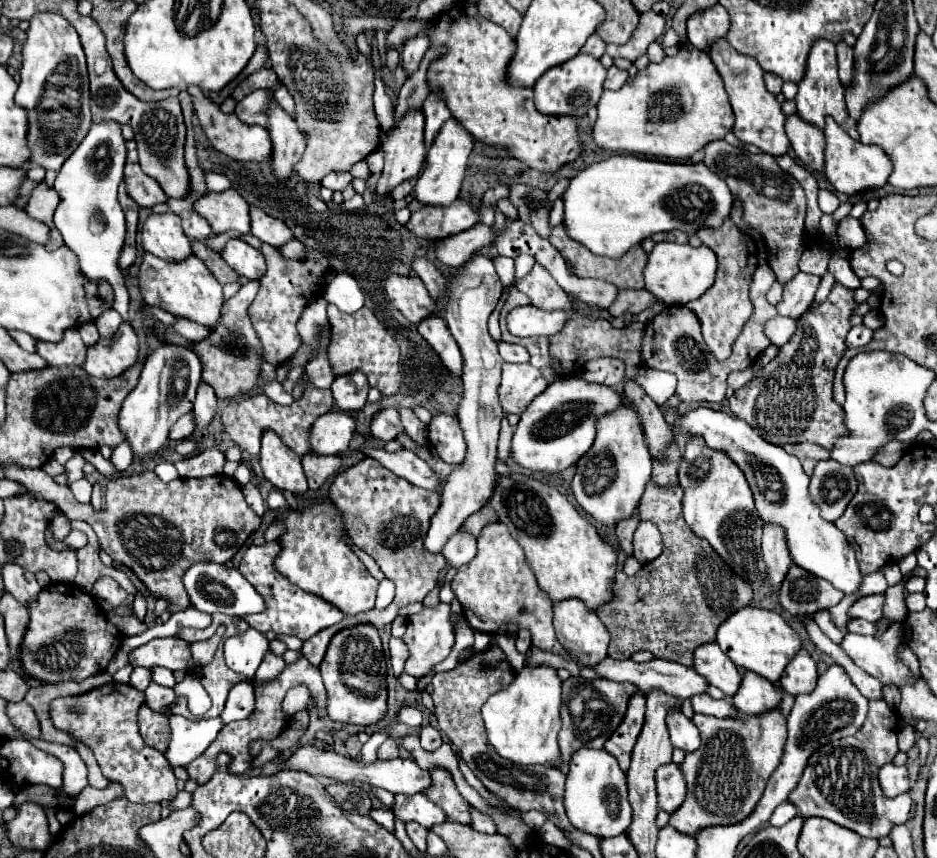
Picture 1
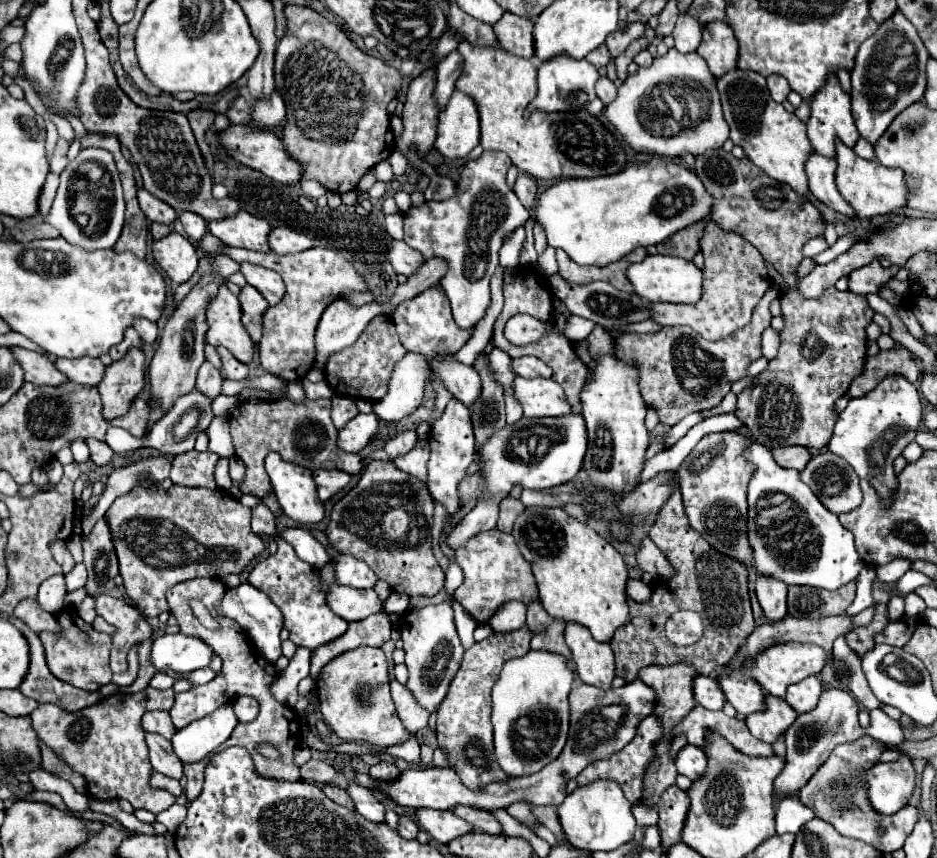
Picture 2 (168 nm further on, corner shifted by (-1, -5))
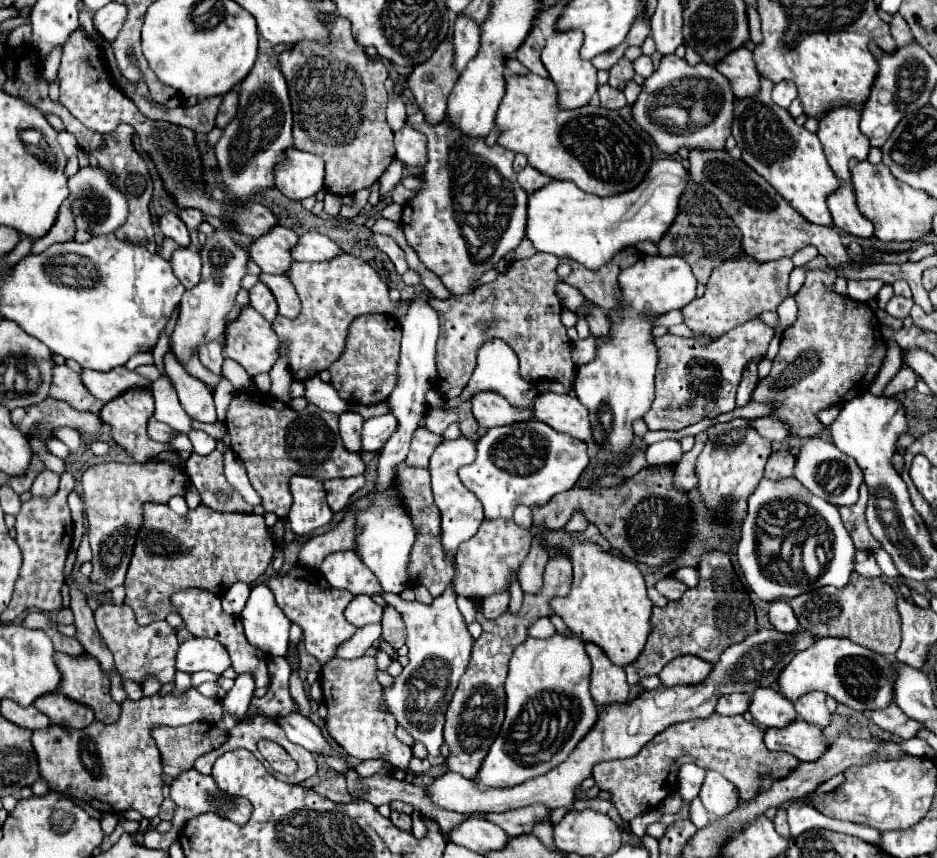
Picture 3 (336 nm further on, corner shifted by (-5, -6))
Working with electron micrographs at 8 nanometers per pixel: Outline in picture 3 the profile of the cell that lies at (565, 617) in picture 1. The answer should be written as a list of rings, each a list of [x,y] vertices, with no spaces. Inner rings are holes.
[[[585,643],[585,651],[591,659],[591,695],[597,707],[603,707],[613,701],[625,701],[629,697],[629,683],[625,679],[625,671],[611,663],[603,649],[595,643]]]

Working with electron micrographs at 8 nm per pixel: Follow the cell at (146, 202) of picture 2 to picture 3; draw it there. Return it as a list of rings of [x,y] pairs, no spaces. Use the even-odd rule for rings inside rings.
[[[165,211],[159,217],[159,227],[161,227],[163,235],[169,237],[169,239],[173,239],[177,245],[181,245],[181,247],[189,245],[189,231],[187,231],[187,227],[183,227],[183,223],[181,223],[181,219],[179,219],[177,213]]]

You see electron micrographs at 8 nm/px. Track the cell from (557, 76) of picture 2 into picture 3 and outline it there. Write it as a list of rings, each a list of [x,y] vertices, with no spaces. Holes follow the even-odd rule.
[[[557,31],[547,39],[547,45],[543,49],[543,65],[549,71],[549,77],[553,79],[557,93],[559,93],[559,107],[561,109],[577,109],[589,103],[589,99],[597,93],[597,69],[591,65],[591,61],[583,61],[579,57],[579,49],[583,43],[583,31]]]

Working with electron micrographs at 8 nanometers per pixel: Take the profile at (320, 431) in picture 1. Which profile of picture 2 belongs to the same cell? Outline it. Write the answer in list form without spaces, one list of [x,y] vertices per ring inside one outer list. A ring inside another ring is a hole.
[[[357,414],[343,430],[339,430],[339,448],[347,452],[361,452],[377,434],[379,418],[371,414]]]

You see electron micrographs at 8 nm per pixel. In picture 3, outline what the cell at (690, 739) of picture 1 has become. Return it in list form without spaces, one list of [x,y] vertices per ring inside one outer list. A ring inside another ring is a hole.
[[[705,769],[705,781],[701,785],[701,803],[713,817],[725,817],[739,805],[739,793],[737,787],[727,781],[717,771]]]

